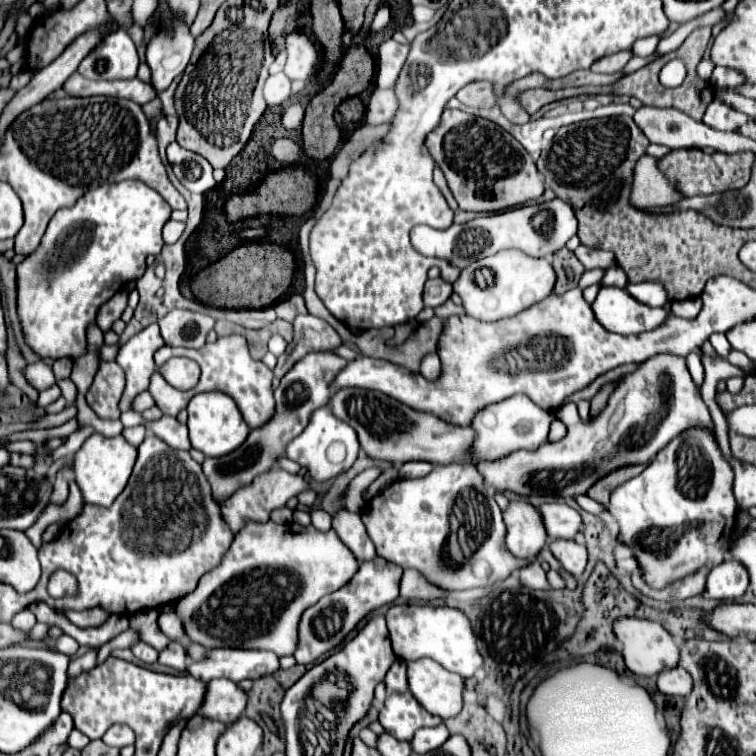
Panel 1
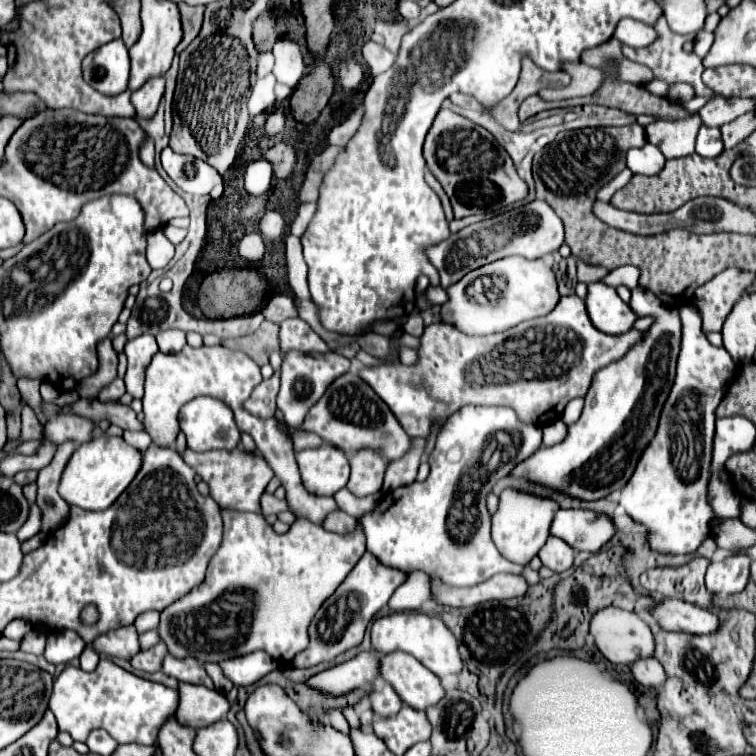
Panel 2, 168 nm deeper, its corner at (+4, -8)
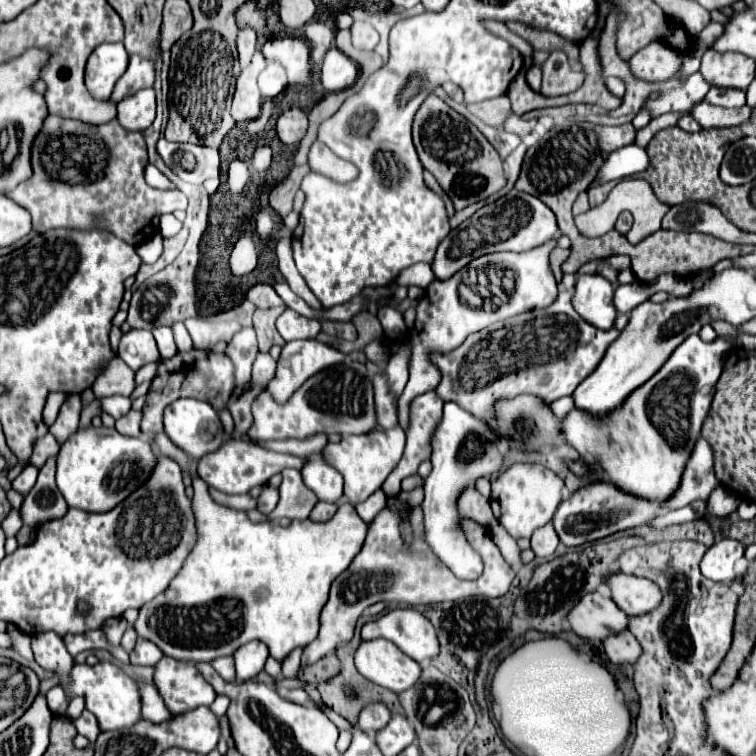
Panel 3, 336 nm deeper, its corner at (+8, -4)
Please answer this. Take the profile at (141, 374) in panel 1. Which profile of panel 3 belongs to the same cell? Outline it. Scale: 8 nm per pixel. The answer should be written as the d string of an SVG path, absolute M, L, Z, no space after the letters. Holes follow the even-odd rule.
M130 330L122 336L118 356L132 368L138 370L148 362L158 360L156 340L150 330Z

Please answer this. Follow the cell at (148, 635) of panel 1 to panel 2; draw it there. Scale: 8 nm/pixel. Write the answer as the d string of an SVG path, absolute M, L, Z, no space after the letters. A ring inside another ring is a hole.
M124 626L118 630L110 630L94 640L94 650L100 654L110 654L116 658L130 660L134 654L140 652L138 632L134 626Z

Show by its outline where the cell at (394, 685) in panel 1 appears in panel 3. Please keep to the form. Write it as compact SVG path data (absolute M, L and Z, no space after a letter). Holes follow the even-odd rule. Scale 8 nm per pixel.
M368 704L362 708L360 716L358 716L358 728L366 734L376 734L378 730L382 730L390 720L390 712L384 704Z

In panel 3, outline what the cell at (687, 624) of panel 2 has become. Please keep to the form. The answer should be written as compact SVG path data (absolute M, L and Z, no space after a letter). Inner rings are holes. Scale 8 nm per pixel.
M616 572L610 574L606 582L608 582L610 598L628 616L646 614L648 610L654 610L660 604L660 588L656 588L652 580Z

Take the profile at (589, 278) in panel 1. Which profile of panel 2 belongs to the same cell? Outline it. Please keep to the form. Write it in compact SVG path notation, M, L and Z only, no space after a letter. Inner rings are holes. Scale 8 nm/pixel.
M622 266L622 268L618 268L616 272L612 270L612 272L610 272L608 276L604 276L600 282L606 282L606 284L612 286L612 288L624 284L624 286L628 286L628 288L632 290L632 288L638 286L638 272L636 272L636 266Z

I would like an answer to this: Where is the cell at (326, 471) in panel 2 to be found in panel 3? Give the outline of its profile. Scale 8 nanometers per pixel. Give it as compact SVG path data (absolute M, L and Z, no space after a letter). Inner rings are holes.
M322 454L308 456L306 466L302 468L304 484L318 496L322 502L338 502L342 498L342 476L332 470L322 458Z

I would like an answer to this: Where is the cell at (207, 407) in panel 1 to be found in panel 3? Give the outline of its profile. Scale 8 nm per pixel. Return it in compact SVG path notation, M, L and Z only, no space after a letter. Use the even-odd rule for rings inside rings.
M178 398L176 402L172 402L170 406L164 408L162 418L164 418L166 436L194 460L202 458L204 454L218 450L224 442L222 424L218 420L218 414L214 412L214 408L208 402L202 402L202 400L196 400L196 398Z

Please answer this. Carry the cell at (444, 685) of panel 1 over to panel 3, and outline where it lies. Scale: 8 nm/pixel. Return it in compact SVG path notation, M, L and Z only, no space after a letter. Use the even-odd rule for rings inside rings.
M384 638L362 640L354 654L354 664L364 678L392 692L408 690L420 678L420 666Z

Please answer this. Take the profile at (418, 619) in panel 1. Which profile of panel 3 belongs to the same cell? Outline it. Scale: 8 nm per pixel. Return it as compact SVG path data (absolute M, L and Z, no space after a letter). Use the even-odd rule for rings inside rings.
M396 608L362 626L362 640L386 638L404 654L426 666L438 654L434 626L414 608Z

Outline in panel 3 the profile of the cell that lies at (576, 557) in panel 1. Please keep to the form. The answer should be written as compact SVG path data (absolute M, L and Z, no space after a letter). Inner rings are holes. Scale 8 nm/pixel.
M548 522L548 526L542 526L538 530L534 530L532 538L530 538L530 548L534 550L536 556L540 558L548 558L554 554L556 546L558 546L558 534L554 530L554 526Z

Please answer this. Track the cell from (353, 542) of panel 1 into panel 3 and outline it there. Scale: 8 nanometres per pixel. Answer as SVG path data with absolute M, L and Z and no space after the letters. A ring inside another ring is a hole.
M318 502L310 514L310 520L314 522L326 522L336 514L338 506L336 504L328 504L328 502Z

